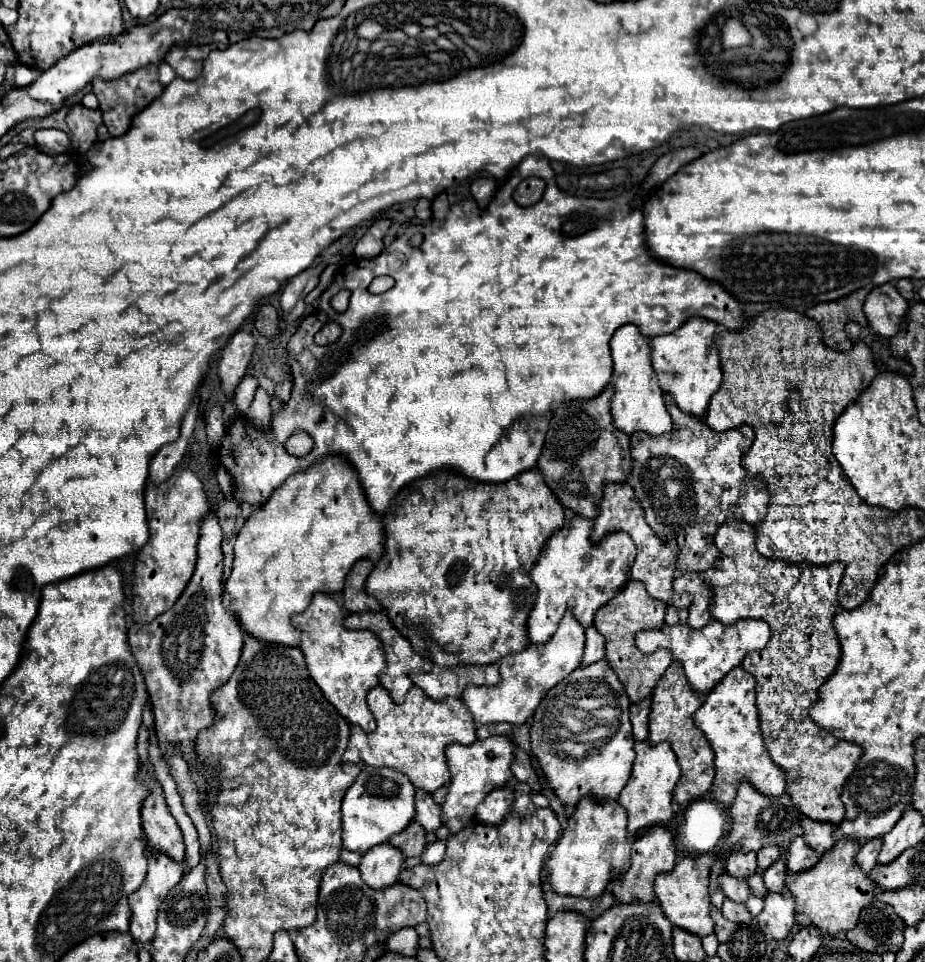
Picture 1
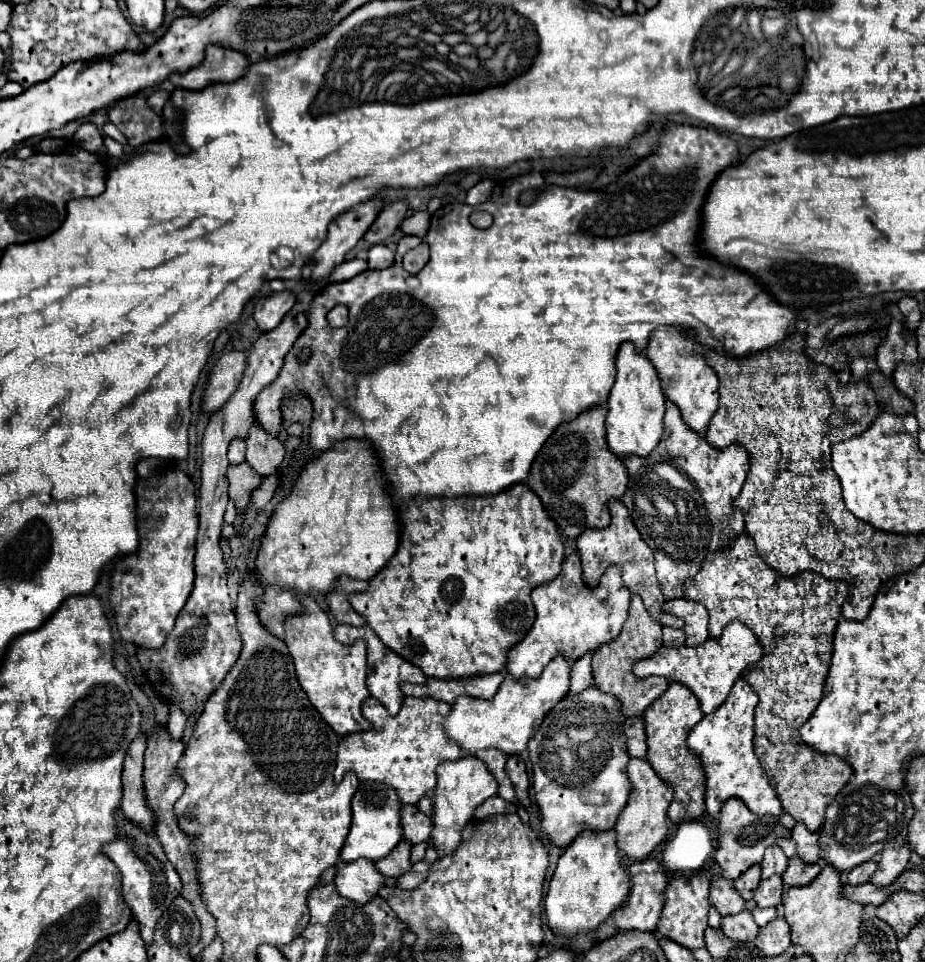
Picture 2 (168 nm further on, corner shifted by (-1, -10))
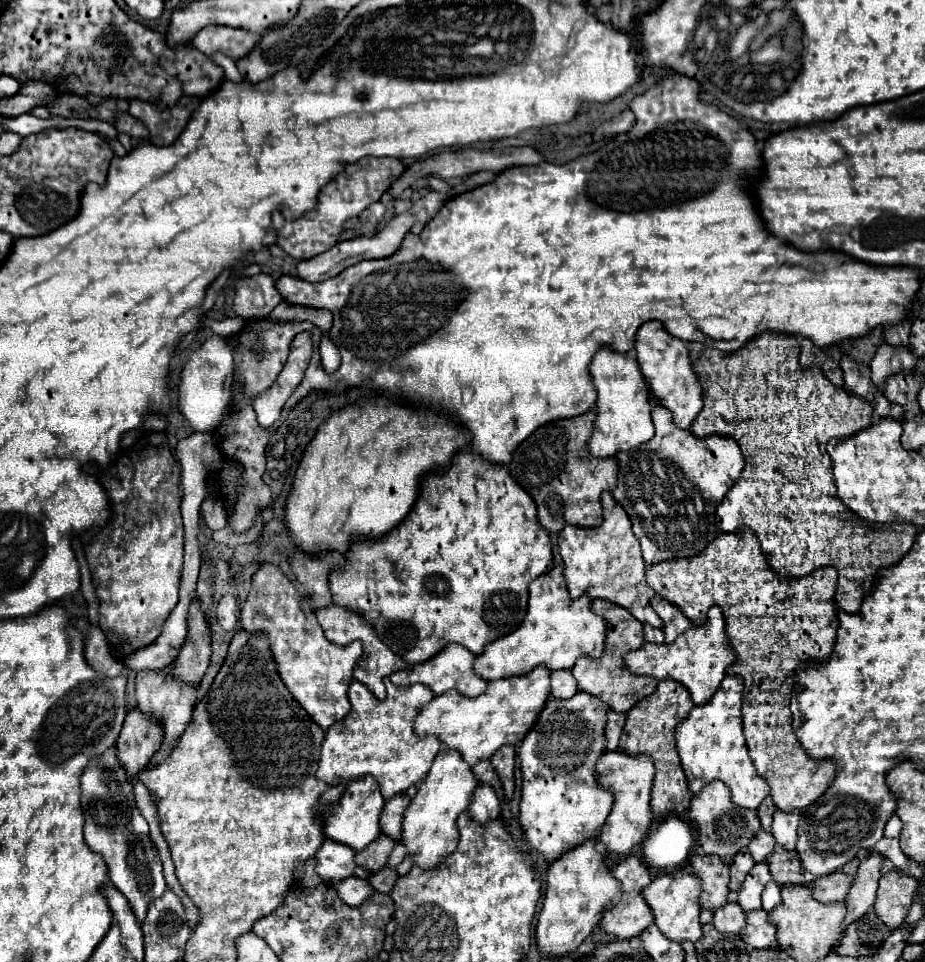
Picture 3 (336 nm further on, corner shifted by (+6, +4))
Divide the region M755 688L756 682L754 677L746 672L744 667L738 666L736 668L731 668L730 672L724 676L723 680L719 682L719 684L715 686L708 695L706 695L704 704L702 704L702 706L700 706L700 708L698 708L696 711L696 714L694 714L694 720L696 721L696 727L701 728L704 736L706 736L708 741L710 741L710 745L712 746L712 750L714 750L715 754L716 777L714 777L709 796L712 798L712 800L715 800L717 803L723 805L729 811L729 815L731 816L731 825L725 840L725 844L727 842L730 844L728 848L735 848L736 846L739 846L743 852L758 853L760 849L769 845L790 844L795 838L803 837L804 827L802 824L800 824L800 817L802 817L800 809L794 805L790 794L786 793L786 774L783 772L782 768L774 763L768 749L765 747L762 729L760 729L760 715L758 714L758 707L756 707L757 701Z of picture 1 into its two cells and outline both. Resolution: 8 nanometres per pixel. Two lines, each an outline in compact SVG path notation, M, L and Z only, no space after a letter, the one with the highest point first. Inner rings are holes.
M744 667L731 668L723 680L706 695L704 704L694 714L696 727L702 729L715 754L716 777L709 796L727 810L736 799L742 781L750 782L765 796L786 793L786 774L774 763L765 747L755 688L754 677Z
M742 781L736 793L736 799L732 801L731 807L728 809L731 816L731 825L729 833L726 837L725 844L730 844L728 848L741 847L743 852L759 852L760 849L769 845L790 844L795 838L803 837L804 827L800 824L802 813L800 809L794 805L790 794L785 793L780 796L765 796L754 788L748 781Z

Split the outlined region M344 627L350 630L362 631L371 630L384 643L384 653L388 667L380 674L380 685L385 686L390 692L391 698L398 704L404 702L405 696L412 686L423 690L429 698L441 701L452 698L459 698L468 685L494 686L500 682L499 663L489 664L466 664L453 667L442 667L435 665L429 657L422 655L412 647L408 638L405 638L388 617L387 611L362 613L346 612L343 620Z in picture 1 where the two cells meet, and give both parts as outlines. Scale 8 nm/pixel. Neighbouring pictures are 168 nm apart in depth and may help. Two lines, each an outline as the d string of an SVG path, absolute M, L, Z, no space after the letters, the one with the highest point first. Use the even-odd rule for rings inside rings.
M382 609L382 611L372 612L366 611L362 613L349 613L346 612L345 618L343 620L344 627L350 630L362 631L371 630L372 633L376 634L376 637L380 638L380 641L384 643L384 653L386 655L386 660L388 667L385 668L384 672L380 674L380 685L385 686L390 692L391 698L395 700L398 704L404 702L405 696L407 695L410 688L414 685L412 682L409 672L412 670L421 670L423 672L429 672L434 668L435 663L419 653L412 647L412 644L408 638L405 638L400 631L396 628L393 622L388 617L387 611Z
M499 663L466 664L453 667L434 665L429 672L412 670L409 676L429 698L441 701L459 698L468 685L494 686L500 682Z

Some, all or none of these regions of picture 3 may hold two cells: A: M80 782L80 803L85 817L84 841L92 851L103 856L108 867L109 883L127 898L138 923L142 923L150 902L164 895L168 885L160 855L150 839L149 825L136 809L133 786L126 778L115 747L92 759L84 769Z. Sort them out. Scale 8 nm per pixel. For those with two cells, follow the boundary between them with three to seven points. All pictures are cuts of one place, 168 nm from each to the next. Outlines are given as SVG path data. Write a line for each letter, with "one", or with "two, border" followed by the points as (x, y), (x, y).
A: one

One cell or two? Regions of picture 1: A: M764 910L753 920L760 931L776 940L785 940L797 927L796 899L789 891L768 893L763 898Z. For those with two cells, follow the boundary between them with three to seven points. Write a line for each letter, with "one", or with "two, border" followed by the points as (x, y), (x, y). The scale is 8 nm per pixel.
A: one

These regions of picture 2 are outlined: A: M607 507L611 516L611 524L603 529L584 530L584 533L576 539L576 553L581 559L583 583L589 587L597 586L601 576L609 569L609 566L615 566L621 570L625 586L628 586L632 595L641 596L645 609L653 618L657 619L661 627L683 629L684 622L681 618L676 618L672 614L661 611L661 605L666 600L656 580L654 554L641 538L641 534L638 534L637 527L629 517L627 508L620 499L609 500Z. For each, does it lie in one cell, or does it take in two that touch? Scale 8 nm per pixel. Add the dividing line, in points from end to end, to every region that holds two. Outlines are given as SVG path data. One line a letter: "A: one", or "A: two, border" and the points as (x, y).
A: one

